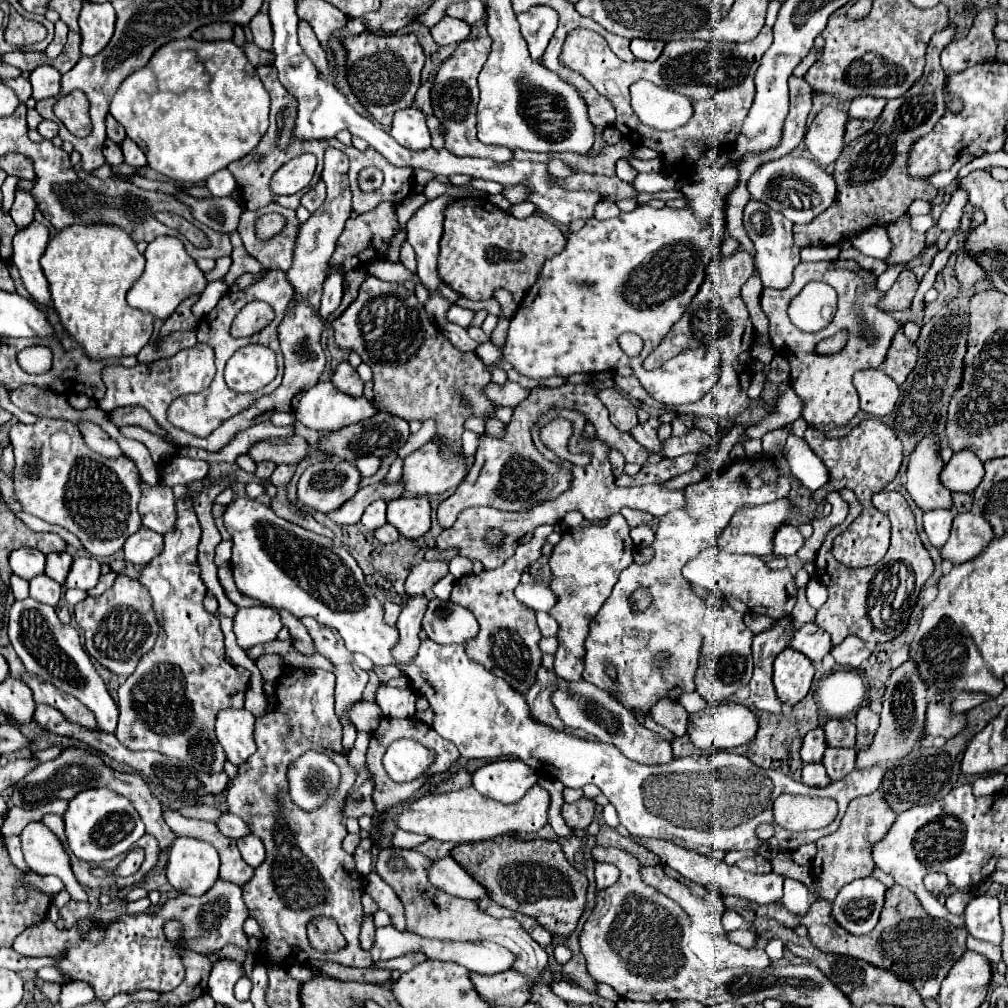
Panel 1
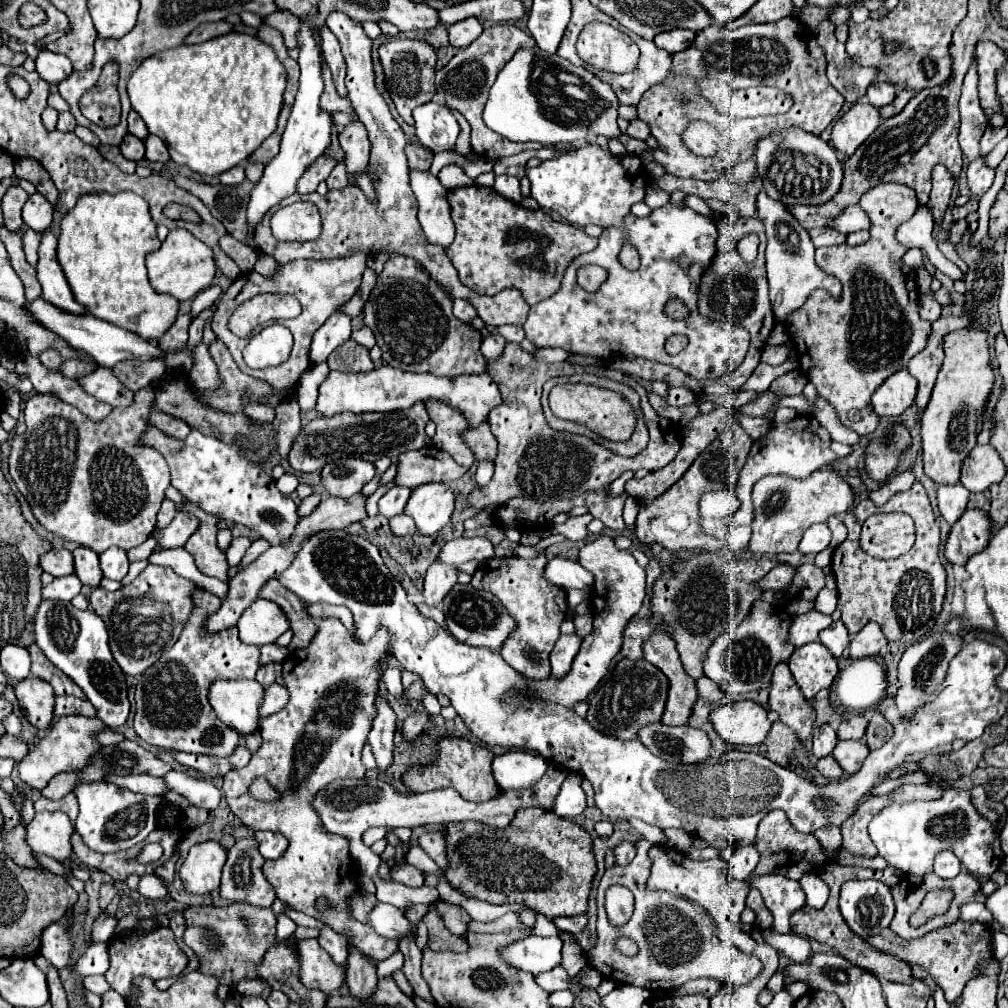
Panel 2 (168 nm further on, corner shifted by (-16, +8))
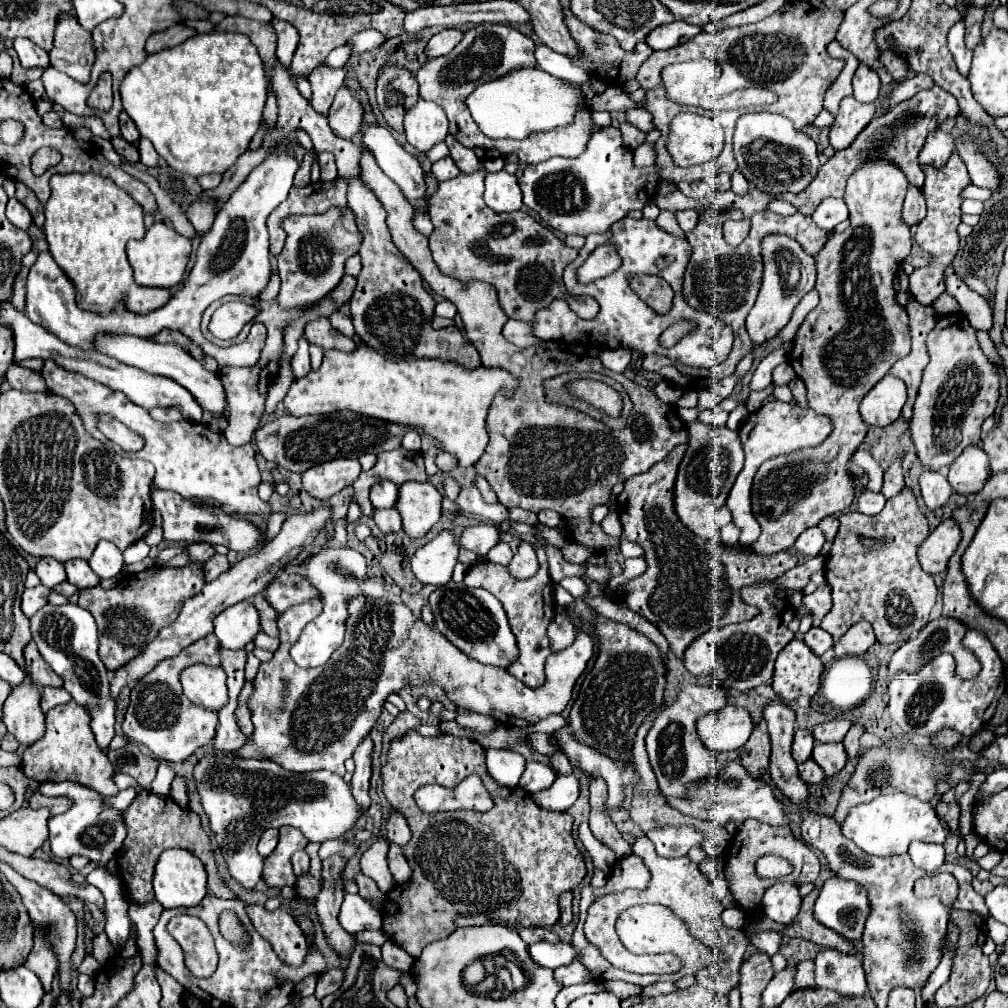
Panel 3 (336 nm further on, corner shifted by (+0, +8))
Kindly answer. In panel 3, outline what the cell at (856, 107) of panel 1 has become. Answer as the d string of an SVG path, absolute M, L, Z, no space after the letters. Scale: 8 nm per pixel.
M860 63L858 69L856 69L856 73L854 73L852 87L854 87L856 101L862 101L862 103L876 101L878 95L880 95L880 77L868 65Z

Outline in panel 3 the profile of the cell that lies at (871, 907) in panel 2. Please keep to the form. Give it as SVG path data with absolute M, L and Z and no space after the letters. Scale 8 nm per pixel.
M832 877L824 883L814 907L814 919L848 941L862 937L868 917L868 897L856 881Z

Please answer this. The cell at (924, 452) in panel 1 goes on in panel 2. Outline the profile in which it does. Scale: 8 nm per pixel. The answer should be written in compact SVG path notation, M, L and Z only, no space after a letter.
M958 329L944 339L944 363L938 373L928 407L922 413L922 451L924 473L936 485L956 485L960 481L960 465L964 457L976 445L976 433L980 429L978 417L982 405L990 393L994 373L990 367L988 343L982 331Z

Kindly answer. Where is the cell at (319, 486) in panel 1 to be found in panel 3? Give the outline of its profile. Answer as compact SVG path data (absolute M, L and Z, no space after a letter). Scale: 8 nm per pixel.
M334 459L310 467L302 475L302 485L312 497L326 501L334 493L348 487L360 475L360 471L358 459Z

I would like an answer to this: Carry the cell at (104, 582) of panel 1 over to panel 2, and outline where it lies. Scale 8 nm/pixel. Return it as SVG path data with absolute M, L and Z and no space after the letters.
M136 561L136 563L130 563L130 569L128 569L126 577L124 577L120 583L122 583L122 585L130 585L130 583L144 571L146 565L148 565L148 561Z

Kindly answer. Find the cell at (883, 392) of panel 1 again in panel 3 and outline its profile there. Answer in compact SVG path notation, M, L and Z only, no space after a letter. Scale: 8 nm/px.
M888 373L862 399L860 415L872 427L888 427L900 417L904 403L906 403L904 383Z

